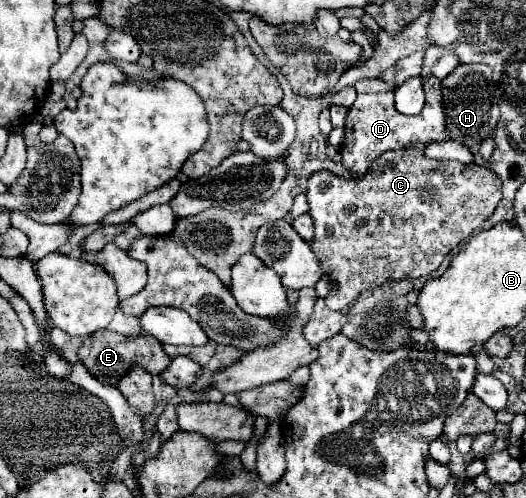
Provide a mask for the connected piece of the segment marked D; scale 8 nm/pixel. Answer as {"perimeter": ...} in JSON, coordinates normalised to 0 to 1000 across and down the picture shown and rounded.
{"perimeter":[[[812,153],[804,163],[804,179],[812,205],[800,229],[793,233],[766,233],[751,221],[747,209],[747,169],[736,169],[728,161],[683,161],[675,169],[679,201],[663,217],[660,241],[656,241],[656,277],[648,289],[648,313],[652,333],[671,357],[690,353],[705,325],[717,321],[736,301],[770,297],[778,289],[823,289],[850,281],[850,249],[846,249],[846,221],[842,221],[842,189],[838,189],[838,161],[827,153]]]}

